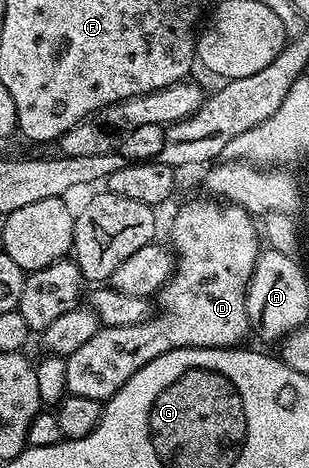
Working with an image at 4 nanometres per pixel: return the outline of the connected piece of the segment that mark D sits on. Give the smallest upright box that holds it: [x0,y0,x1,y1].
[66,198,262,401]

